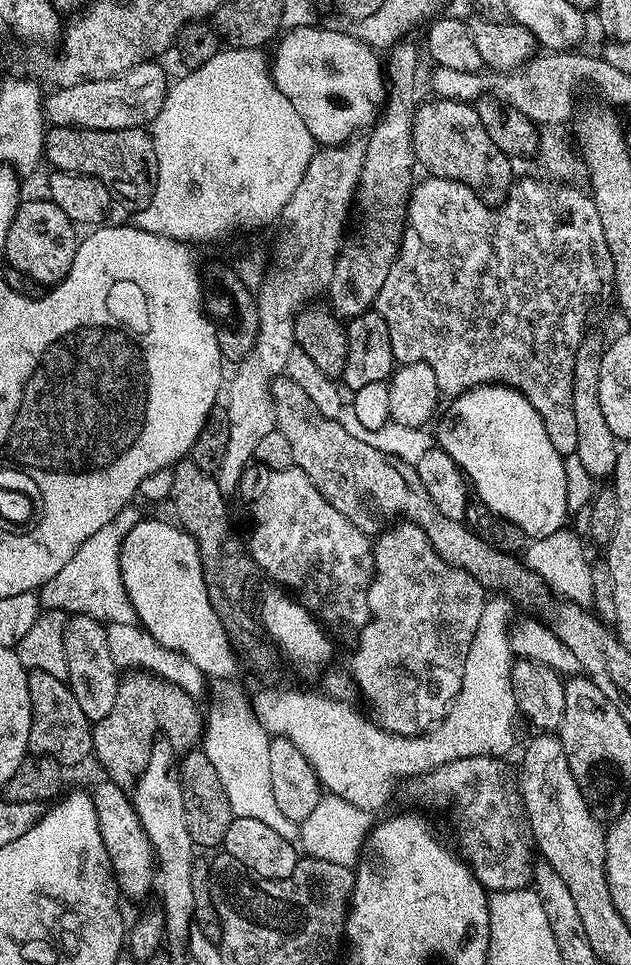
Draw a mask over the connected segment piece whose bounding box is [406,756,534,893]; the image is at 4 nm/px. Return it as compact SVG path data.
M498 756L458 758L438 766L433 772L414 776L406 784L408 796L416 804L432 804L435 800L452 803L452 824L456 827L459 851L489 893L522 890L533 883L534 848L518 815L513 793L512 796L508 793L508 772L504 763Z

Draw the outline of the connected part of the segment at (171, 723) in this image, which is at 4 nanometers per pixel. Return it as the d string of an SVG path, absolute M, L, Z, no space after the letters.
M151 674L125 675L110 714L92 726L92 751L95 759L100 759L101 766L108 771L107 779L122 789L131 789L161 734L177 750L195 749L201 743L206 727L205 713L202 708L200 712L196 704L199 704L197 697L162 678Z

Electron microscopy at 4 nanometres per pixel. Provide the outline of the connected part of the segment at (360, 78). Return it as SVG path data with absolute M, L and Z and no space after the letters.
M320 27L287 29L275 45L276 60L274 56L270 67L278 90L282 90L286 98L290 98L290 106L298 110L313 140L317 145L331 146L344 144L377 123L386 99L386 72L381 57L380 60L376 57L376 52L370 45L363 44L358 37L351 36L348 32Z

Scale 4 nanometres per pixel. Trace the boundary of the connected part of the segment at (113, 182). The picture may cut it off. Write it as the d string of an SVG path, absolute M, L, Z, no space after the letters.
M49 127L44 134L44 160L52 163L51 166L58 172L73 172L74 174L82 174L90 178L98 178L98 182L102 182L108 187L109 192L117 201L120 200L124 204L129 204L132 210L139 210L147 206L150 198L154 198L154 186L158 186L158 158L154 154L154 142L151 135L144 128L127 128L126 130L90 130L89 128L54 128Z

